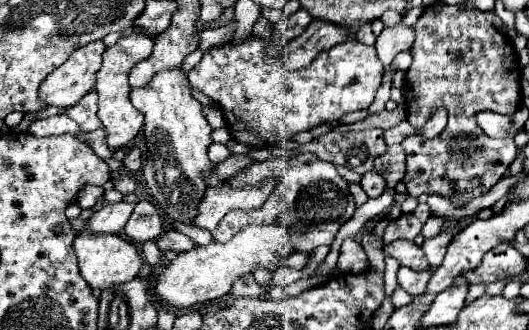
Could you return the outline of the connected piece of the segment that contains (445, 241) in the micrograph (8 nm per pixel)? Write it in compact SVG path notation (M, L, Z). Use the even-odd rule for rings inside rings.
M441 232L439 236L435 236L431 240L425 240L425 246L421 246L433 270L435 270L435 266L439 266L443 262L443 256L447 252L447 246L449 246L451 238L453 238L451 232Z

